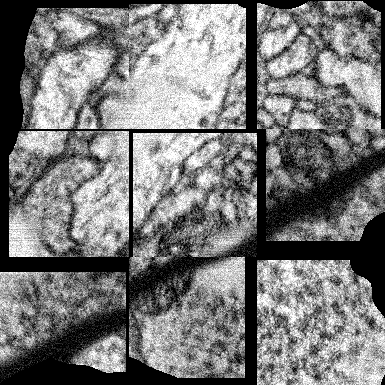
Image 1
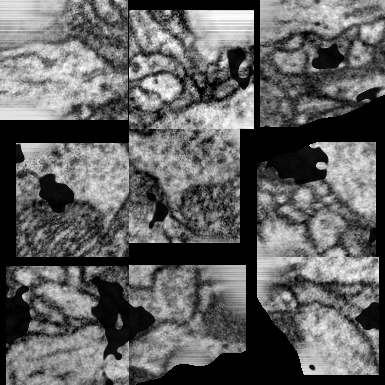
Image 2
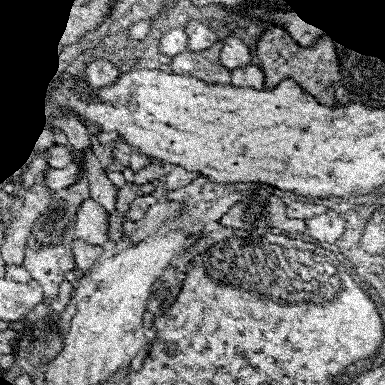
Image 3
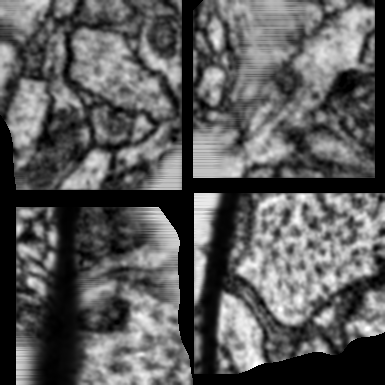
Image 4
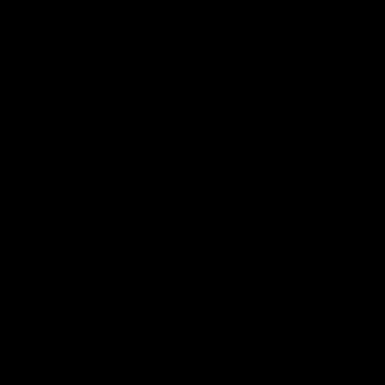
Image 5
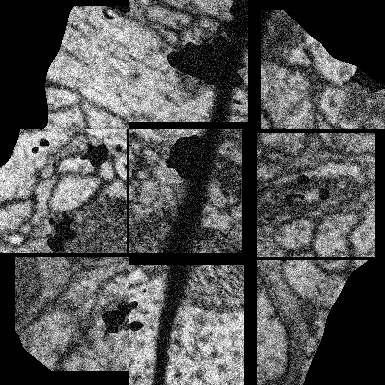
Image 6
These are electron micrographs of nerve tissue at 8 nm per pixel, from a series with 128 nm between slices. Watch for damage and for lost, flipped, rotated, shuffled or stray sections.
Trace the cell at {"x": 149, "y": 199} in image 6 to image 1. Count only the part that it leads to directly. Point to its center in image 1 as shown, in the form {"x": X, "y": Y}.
{"x": 244, "y": 170}

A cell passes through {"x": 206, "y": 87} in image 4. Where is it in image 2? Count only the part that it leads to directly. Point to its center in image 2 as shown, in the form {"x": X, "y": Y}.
{"x": 289, "y": 64}

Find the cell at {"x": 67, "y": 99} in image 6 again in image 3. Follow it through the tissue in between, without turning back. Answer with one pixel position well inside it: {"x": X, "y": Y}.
{"x": 58, "y": 155}

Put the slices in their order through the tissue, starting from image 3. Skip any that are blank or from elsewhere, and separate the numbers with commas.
3, 2, 1, 6, 4

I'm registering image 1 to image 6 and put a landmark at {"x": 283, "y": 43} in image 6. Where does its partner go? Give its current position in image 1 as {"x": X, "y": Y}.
{"x": 35, "y": 172}

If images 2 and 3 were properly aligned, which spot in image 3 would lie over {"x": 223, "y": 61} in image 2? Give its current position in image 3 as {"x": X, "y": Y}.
{"x": 109, "y": 182}

